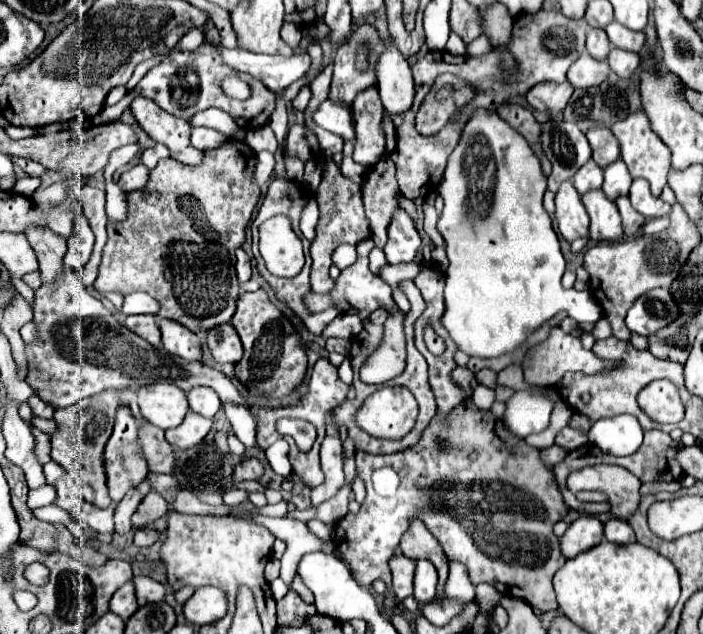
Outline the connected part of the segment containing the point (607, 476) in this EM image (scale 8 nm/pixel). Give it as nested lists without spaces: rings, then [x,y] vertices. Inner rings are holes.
[[[593,465],[573,471],[567,477],[567,489],[577,491],[603,491],[609,497],[611,513],[619,519],[629,519],[639,507],[641,481],[619,465]]]

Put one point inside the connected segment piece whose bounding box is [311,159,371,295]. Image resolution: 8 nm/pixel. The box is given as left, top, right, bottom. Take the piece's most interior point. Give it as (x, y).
(342, 220)

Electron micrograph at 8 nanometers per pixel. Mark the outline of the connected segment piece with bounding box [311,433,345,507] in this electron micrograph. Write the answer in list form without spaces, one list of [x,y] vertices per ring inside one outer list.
[[[337,433],[325,435],[321,443],[321,467],[325,473],[325,483],[311,491],[311,507],[319,507],[323,501],[331,499],[345,481],[341,437]]]

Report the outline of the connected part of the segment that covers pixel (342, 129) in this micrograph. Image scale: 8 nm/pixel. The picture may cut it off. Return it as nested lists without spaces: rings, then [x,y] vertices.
[[[323,101],[323,103],[311,113],[311,119],[313,119],[315,125],[319,125],[319,127],[335,133],[335,135],[343,135],[343,137],[349,139],[349,141],[355,139],[353,119],[351,119],[351,109],[349,109],[349,105]]]

